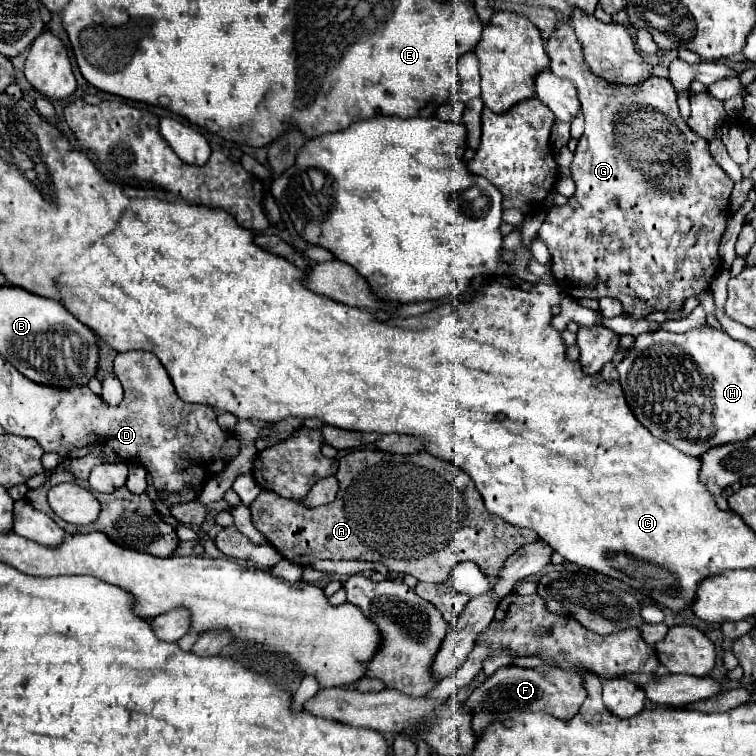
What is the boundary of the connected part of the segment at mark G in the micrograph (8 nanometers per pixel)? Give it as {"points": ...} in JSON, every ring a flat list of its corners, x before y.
{"points":[[558,22,556,32,552,34,552,38,546,42,546,52,550,56,550,70,556,76,564,76,570,78,576,88,578,88,578,98,582,104,582,112,586,116,586,130,582,134,582,138,578,140,578,148,574,154,574,160,570,164,570,176,576,184,576,194,568,198,568,202,564,206,550,206,546,210,546,218,538,230,538,238,542,238,542,242,548,246,550,254,552,254,552,264,556,266,558,262,568,262,568,268,558,274,562,286,566,288,574,288,580,290,582,296,586,298,616,298,622,302,624,312,630,314,636,320,648,318,652,312,666,312,666,314,680,314,684,310,684,302,692,296,698,296,700,292,708,290,710,282,714,280,714,274,718,274,718,242,722,238,722,232,726,228,726,220,728,220,728,198,732,192,732,178,718,166,718,162,712,158,710,150,708,150,708,142,704,142,704,138,700,138,698,134,692,134,692,130,688,128,686,120,680,114,680,108,676,104,676,90,674,86,666,80,666,78,648,78,640,84,634,86,624,86,624,84,610,84,604,78,594,76,588,66,584,66,584,58,582,58,582,46,574,36,574,30,566,24,566,22]]}

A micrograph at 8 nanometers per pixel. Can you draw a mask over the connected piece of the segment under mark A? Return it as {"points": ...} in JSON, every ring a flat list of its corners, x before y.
{"points":[[354,450,350,454,346,454,342,460,340,460,340,468,336,472,338,476,338,482,340,482,340,490,336,494,336,500,326,504,326,506,316,506,316,508,306,508,302,506,298,500,286,500,286,498,280,498,278,494,272,494,268,490,262,490,260,496,252,502,250,510,252,510,252,522,254,526,268,538,268,542,290,562,296,562,298,566,308,566,310,562,316,562,316,560,368,560,368,562,382,562,388,572,408,572,412,576,416,576,418,580,424,580,424,582,442,582,444,578,448,578,448,574,452,572,452,566,456,562,462,562,462,560,472,560,474,564,480,566,480,570,486,574,486,576,492,576,496,578,498,576,498,570,502,566,502,562,514,554,520,546,528,544,530,540,534,540,534,534,532,530,526,530,526,528,516,528,516,526,508,526,504,520,496,518,494,514,488,514,488,510,484,508,484,502,480,498,480,492,476,490,474,482,468,478,468,474,464,474,458,466,452,466,452,462,444,462,444,460,438,460,434,456,428,456,426,452,416,452,416,454,406,454,406,456,400,456,400,454,388,454,388,452,380,452,380,450]]}

